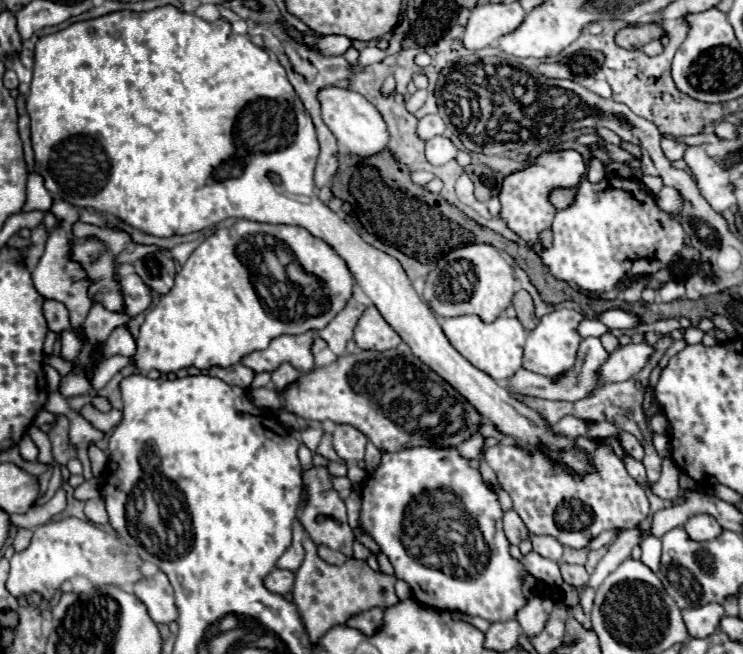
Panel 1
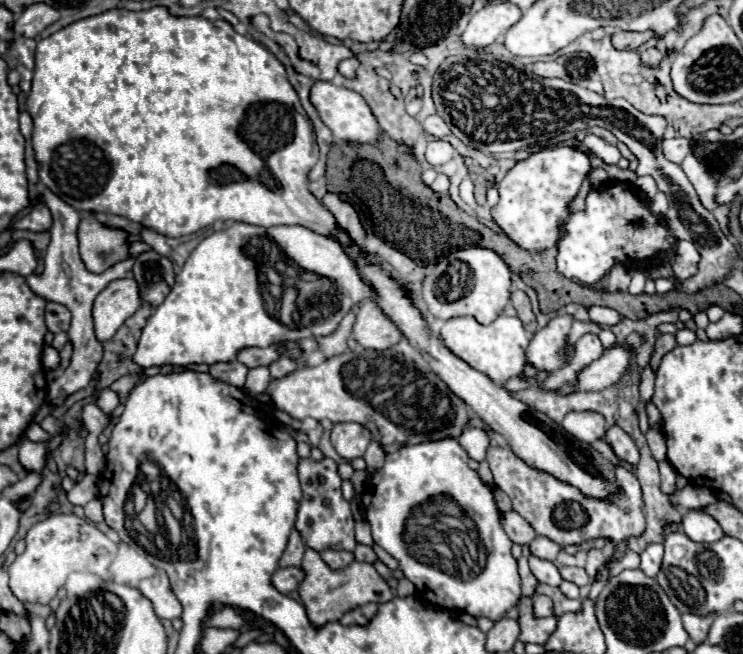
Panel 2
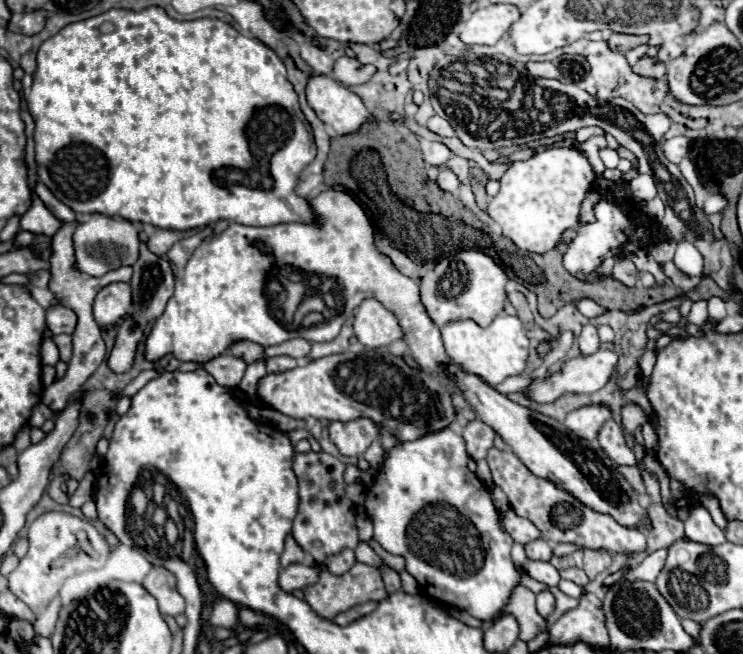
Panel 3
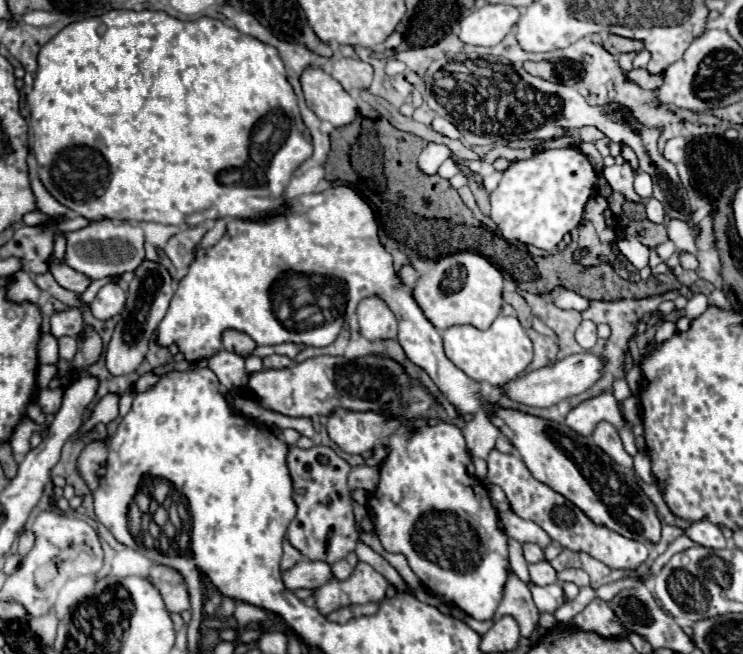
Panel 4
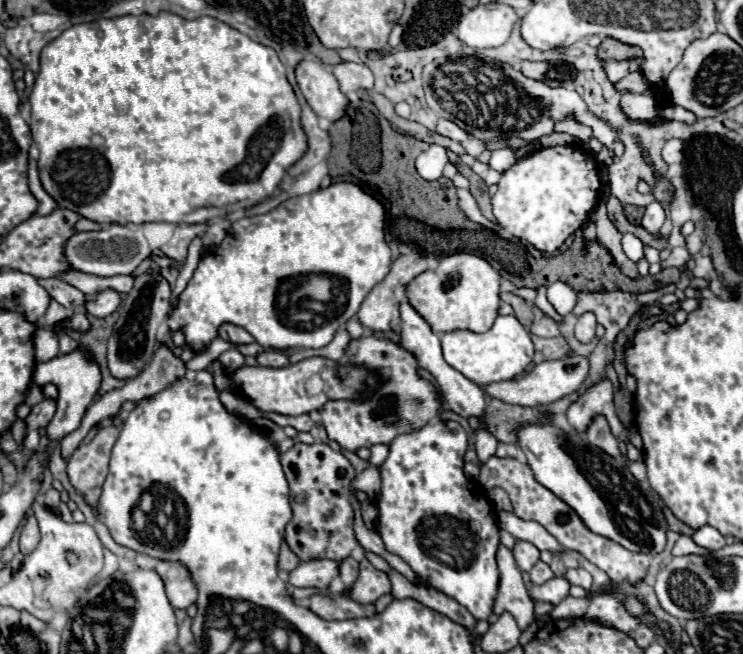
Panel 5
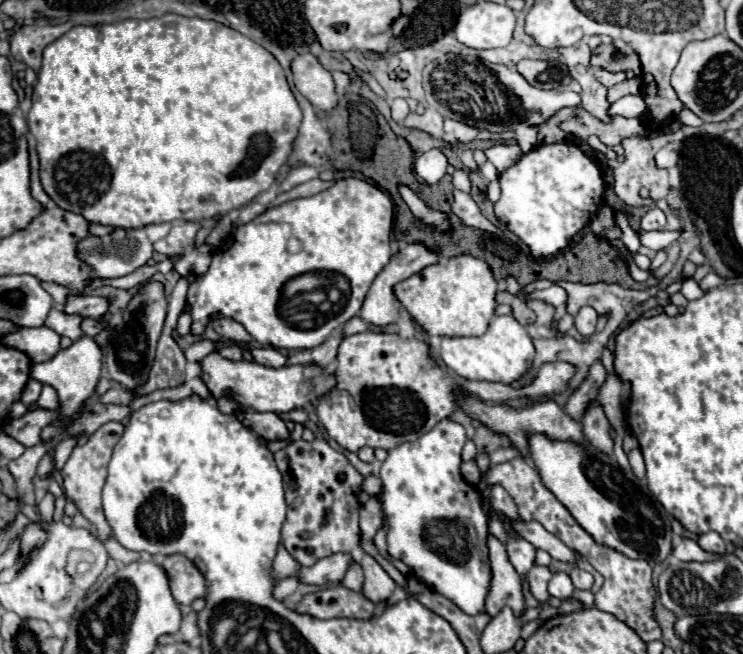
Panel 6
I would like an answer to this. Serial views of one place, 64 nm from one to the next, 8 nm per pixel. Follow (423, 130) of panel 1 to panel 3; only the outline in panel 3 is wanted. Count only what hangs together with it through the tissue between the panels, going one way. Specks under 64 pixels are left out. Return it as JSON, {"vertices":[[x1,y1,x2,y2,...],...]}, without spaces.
{"vertices":[[432,116,432,118,428,120,426,128,428,128,428,130,432,130,434,134,438,134,438,136,454,136,452,126,450,126,444,118,440,118,440,116]]}

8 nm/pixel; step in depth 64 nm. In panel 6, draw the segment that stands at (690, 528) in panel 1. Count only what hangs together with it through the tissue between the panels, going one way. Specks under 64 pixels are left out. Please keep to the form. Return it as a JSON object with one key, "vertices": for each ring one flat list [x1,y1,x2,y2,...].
{"vertices":[[704,532,704,534,700,534,698,536,698,540,696,540,704,550,708,550,708,552,716,552,716,554,724,554,726,552,726,542,720,538,720,534,718,532]]}

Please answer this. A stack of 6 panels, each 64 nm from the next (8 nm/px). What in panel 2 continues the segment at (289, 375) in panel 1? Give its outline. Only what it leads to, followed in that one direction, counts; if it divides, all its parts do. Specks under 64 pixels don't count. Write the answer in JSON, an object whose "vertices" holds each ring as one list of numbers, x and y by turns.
{"vertices":[[280,358,278,362,274,362,274,364,270,366,270,374,272,374,274,380,278,380,278,378,284,378,284,376,292,374,296,368,298,368,296,362,292,362,292,360,288,360,288,358]]}

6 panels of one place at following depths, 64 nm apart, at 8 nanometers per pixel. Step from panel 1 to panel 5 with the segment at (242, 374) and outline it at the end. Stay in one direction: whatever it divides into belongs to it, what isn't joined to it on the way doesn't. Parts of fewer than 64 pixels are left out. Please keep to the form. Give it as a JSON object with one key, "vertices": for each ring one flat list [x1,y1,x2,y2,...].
{"vertices":[[232,348,232,350,222,352,222,354,218,356,218,362,222,364,222,368,224,368,226,374,232,374,232,372,236,372,238,368,244,366,244,356,242,356,236,348]]}

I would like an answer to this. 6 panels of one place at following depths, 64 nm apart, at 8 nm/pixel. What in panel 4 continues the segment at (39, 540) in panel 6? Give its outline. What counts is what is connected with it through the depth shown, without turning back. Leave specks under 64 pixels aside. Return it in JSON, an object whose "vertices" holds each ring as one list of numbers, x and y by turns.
{"vertices":[[24,530,24,532,20,534,20,540,18,540,18,554,20,554,20,556,26,556,26,554,30,552,32,544,34,544,32,532,30,532,30,530]]}

